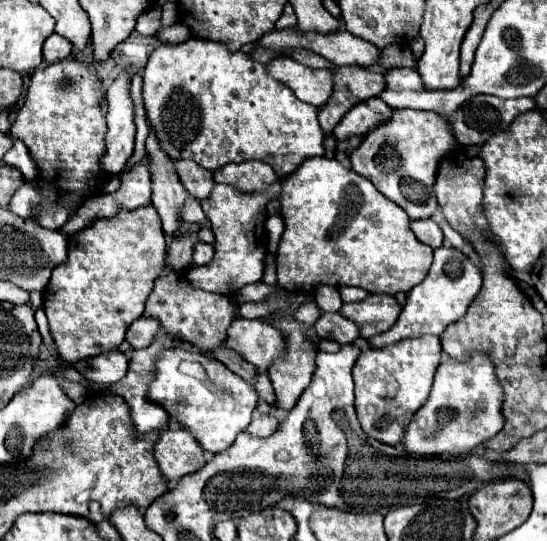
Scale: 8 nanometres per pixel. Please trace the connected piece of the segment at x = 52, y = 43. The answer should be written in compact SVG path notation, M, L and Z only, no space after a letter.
M50 34L44 42L44 60L46 62L58 62L58 60L64 60L72 54L72 44L58 36L58 34Z

